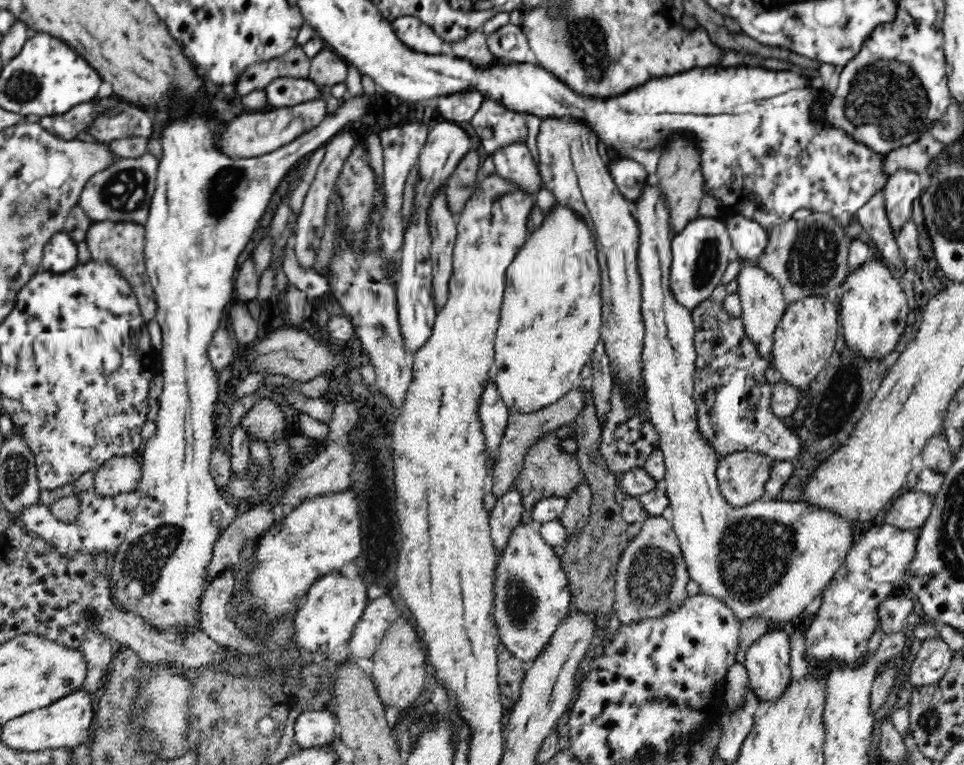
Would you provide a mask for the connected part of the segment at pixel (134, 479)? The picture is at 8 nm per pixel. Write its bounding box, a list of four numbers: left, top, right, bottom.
[92,454,141,495]

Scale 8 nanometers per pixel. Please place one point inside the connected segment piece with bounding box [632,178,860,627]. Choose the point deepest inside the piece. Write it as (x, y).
(771, 558)

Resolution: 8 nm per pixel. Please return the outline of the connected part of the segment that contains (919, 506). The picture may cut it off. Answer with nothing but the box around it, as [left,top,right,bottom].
[880,488,932,530]

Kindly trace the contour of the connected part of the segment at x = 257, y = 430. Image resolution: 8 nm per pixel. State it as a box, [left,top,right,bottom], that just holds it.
[241,398,287,442]

